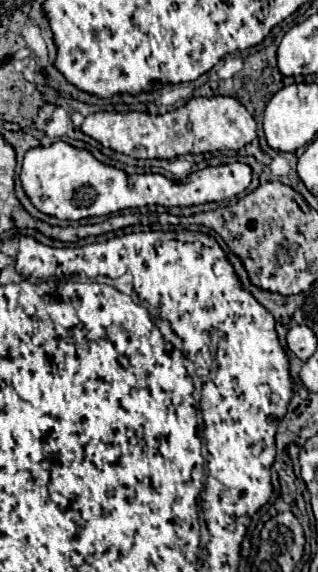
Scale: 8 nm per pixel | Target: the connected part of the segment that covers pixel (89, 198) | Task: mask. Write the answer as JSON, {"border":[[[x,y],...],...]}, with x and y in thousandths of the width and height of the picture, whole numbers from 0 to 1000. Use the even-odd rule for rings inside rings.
{"border":[[[176,247],[157,257],[113,257],[75,271],[63,316],[75,337],[119,369],[201,386],[252,386],[270,379],[346,376],[377,365],[428,365],[453,358],[604,362],[667,351],[717,351],[786,323],[786,302],[792,295],[780,288],[723,285],[597,302],[572,320],[484,302],[403,309],[377,295],[321,288],[277,264],[220,257],[201,247]]]}

